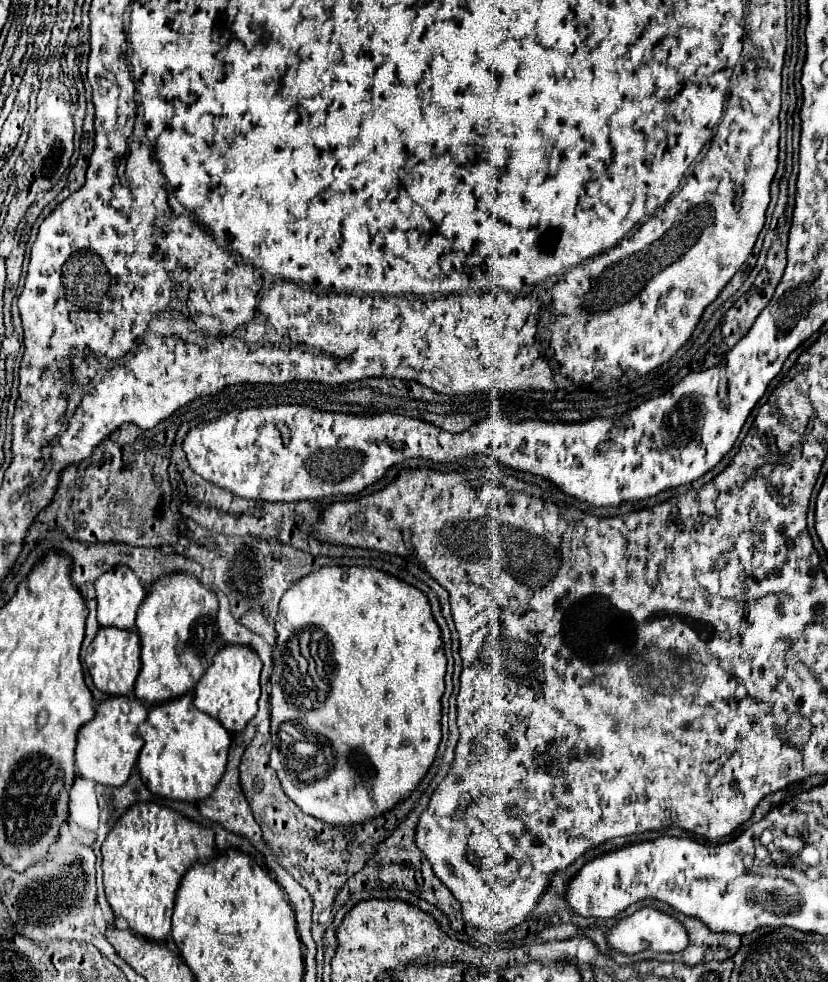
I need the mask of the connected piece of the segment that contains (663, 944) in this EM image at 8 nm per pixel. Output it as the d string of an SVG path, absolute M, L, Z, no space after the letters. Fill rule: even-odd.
M642 908L636 914L620 920L614 928L606 932L608 942L612 948L616 948L622 954L636 954L642 950L654 950L654 952L682 952L688 946L688 932L680 920L674 916L668 916L656 908Z

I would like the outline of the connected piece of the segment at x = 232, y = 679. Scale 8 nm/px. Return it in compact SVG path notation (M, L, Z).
M224 646L216 652L212 666L204 672L194 690L194 704L202 712L216 718L228 732L242 732L242 728L256 716L260 698L260 670L262 660L250 648Z

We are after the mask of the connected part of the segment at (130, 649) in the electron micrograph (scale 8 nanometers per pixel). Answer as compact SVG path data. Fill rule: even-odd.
M100 628L86 652L86 666L94 684L110 696L130 696L140 672L140 636L136 630Z

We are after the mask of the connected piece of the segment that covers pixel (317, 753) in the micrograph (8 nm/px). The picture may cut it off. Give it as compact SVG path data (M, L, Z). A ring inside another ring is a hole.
M322 566L302 580L290 584L292 588L282 596L280 610L276 616L276 648L274 648L274 670L270 676L272 692L270 692L270 718L272 718L272 752L270 766L278 772L282 790L292 798L292 802L306 814L328 822L328 824L358 824L370 818L384 814L388 808L410 796L410 792L418 786L418 782L428 772L438 744L440 744L440 712L442 712L442 694L444 694L444 674L446 674L446 656L442 648L442 634L432 616L430 602L426 594L382 570L376 568L360 568L360 566ZM294 722L302 726L306 732L322 736L326 740L284 740L282 724Z

